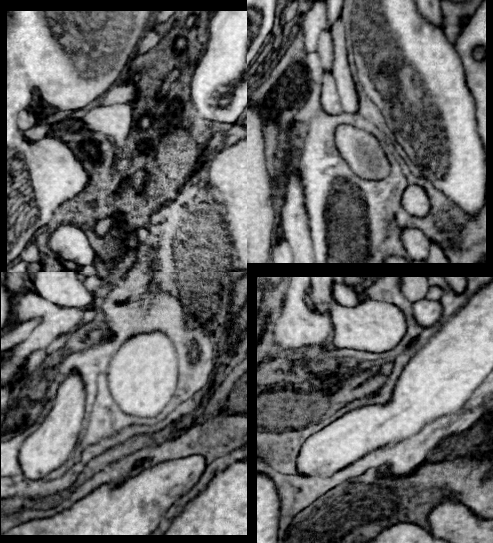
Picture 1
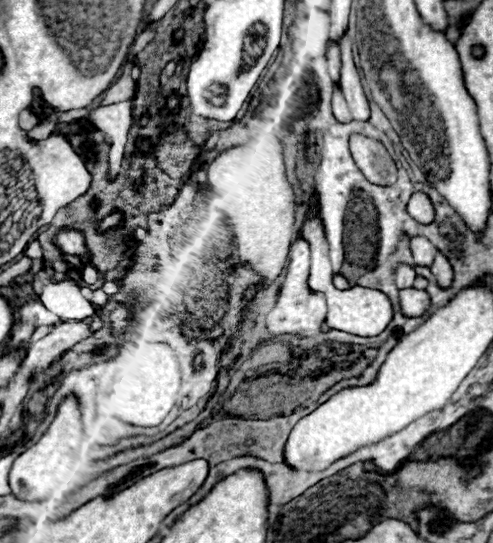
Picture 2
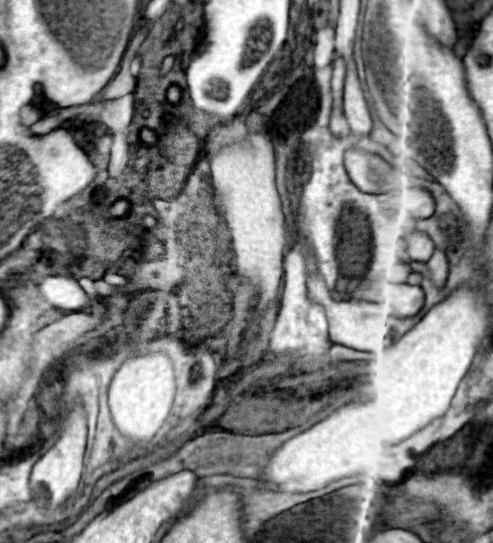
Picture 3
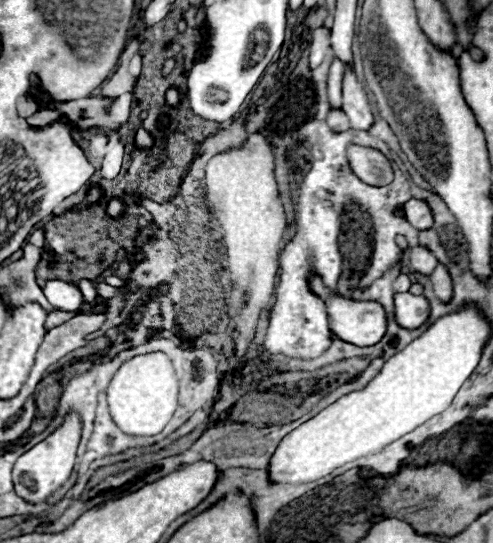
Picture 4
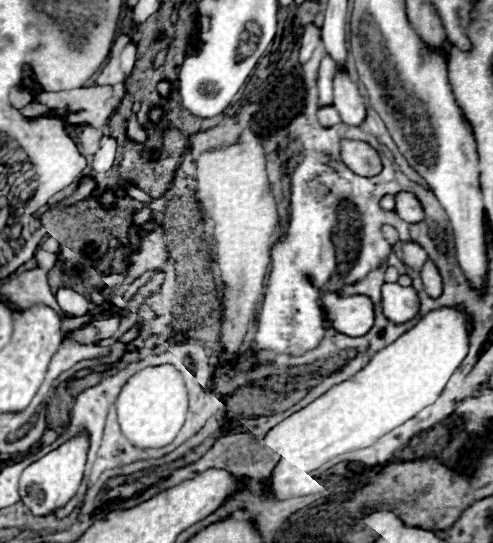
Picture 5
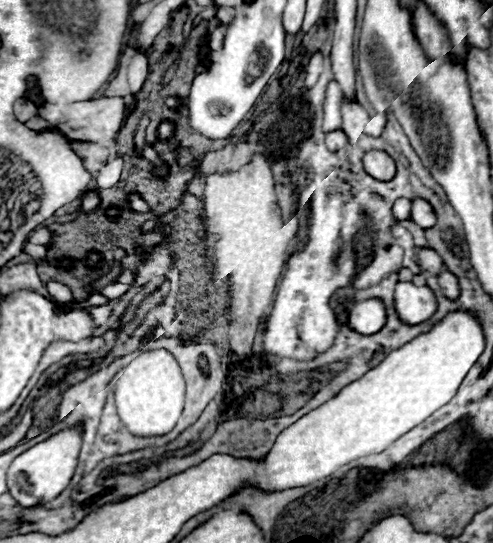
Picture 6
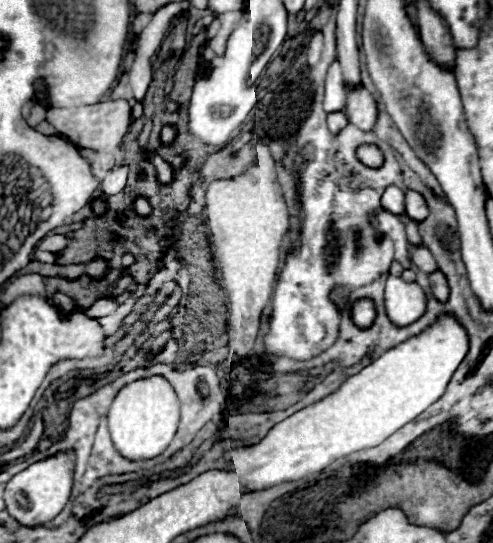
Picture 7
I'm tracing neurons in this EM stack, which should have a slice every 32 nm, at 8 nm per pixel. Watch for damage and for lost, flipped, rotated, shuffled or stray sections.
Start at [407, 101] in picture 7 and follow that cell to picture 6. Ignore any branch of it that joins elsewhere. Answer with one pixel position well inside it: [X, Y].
[431, 95]

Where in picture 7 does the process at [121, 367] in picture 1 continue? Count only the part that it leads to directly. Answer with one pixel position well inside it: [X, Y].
[143, 419]

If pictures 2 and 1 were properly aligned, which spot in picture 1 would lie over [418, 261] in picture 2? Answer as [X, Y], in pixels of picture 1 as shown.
[412, 257]

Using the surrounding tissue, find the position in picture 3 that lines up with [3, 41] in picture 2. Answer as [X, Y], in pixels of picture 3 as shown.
[4, 39]

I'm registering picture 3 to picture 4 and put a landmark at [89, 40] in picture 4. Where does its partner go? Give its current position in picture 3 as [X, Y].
[93, 45]

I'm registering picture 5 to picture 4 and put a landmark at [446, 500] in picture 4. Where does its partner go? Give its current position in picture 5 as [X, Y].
[437, 492]

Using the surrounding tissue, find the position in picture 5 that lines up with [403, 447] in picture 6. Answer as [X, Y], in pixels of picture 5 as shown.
[389, 444]

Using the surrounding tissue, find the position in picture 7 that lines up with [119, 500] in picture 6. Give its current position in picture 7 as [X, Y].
[111, 516]

